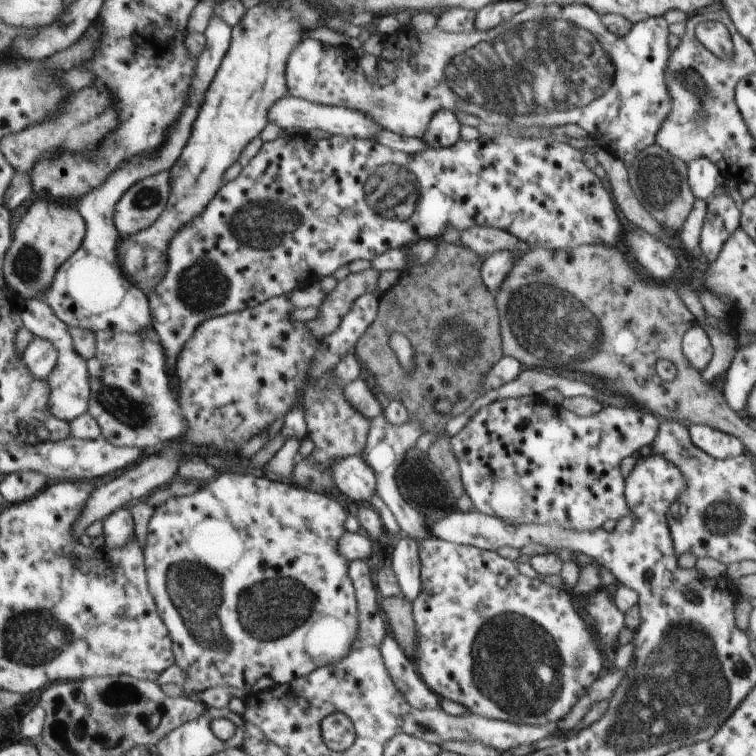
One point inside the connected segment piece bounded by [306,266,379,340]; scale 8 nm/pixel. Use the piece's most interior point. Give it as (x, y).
(337, 302)

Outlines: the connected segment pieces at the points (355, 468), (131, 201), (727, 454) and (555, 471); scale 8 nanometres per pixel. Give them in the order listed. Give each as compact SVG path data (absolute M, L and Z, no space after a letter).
M348 456L328 465L336 487L354 502L368 504L376 492L376 475L361 456Z
M161 171L134 184L117 203L114 220L121 238L136 235L155 224L172 195L172 172Z
M687 424L693 444L716 459L736 457L743 452L742 441L709 425Z
M527 395L519 398L497 399L481 408L466 422L463 428L450 438L450 445L454 456L459 461L460 480L463 482L464 493L470 498L475 510L487 515L499 515L510 519L514 525L551 525L564 529L593 531L593 528L601 526L605 520L617 520L625 517L630 510L627 501L623 500L623 476L619 474L619 460L625 456L631 456L641 446L651 446L659 430L659 419L650 412L641 412L627 408L613 406L603 407L598 413L580 417L574 412L564 409L561 404L547 406L539 404L536 395Z

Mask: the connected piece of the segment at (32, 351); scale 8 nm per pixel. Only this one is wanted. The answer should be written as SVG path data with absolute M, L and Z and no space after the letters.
M34 337L25 349L24 361L34 377L48 380L58 363L59 349L49 339Z

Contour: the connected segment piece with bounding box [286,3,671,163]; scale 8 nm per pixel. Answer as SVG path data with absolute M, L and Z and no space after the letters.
M573 3L572 5L565 5L565 6L556 5L556 4L548 4L548 5L533 4L533 5L526 5L526 7L521 12L518 12L517 14L515 14L515 16L512 16L511 18L509 18L509 20L506 20L505 22L502 22L500 25L497 25L496 27L493 27L492 29L489 29L488 31L485 32L479 32L473 30L471 33L468 32L450 33L441 30L437 26L433 27L431 30L419 32L413 30L413 28L409 26L401 27L395 33L381 36L382 50L381 50L381 54L379 56L376 56L376 65L374 66L375 78L373 78L372 80L365 78L358 64L355 66L355 68L353 68L353 70L351 70L351 52L353 52L351 48L347 48L347 50L343 50L342 52L340 50L341 45L327 45L321 41L312 39L311 37L305 37L303 40L301 40L299 44L296 44L296 47L293 48L292 50L292 54L289 55L288 70L286 72L286 77L288 80L288 92L294 97L302 98L320 105L345 107L348 109L353 109L362 112L363 114L369 115L380 126L381 129L390 130L391 132L397 133L399 136L413 137L416 139L420 138L422 132L426 129L426 123L429 122L433 114L435 114L437 111L440 111L441 109L445 109L453 112L453 109L456 108L457 110L462 110L463 112L467 112L467 114L473 114L473 116L477 116L480 122L487 123L490 125L495 125L495 126L501 126L505 128L510 128L510 126L547 126L547 128L549 128L549 126L559 126L559 125L567 125L567 124L577 125L583 128L583 130L585 130L587 136L593 139L595 144L601 146L606 151L609 151L611 152L611 154L617 156L617 158L622 163L627 163L635 159L636 156L639 155L640 152L645 147L648 147L649 145L652 145L655 142L656 132L659 130L660 124L664 122L665 118L667 118L667 114L671 106L670 98L666 89L666 82L664 81L665 80L664 76L666 74L665 72L666 62L668 61L670 55L669 48L667 47L667 35L669 33L668 32L669 24L662 16L648 18L647 20L641 21L639 23L632 23L631 29L627 31L623 36L615 36L614 34L609 33L609 31L603 26L603 23L599 20L600 20L599 14L593 12L593 10L591 10L588 6L585 5L578 5L575 3Z

